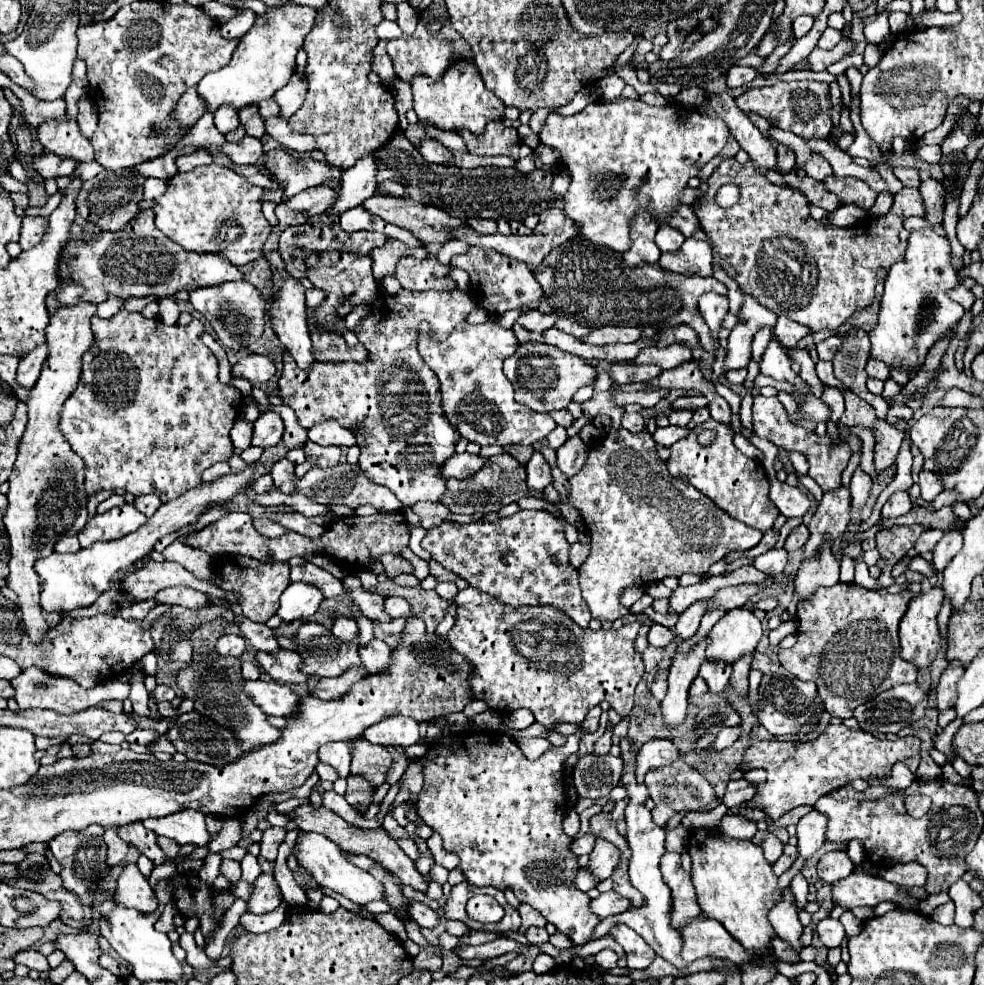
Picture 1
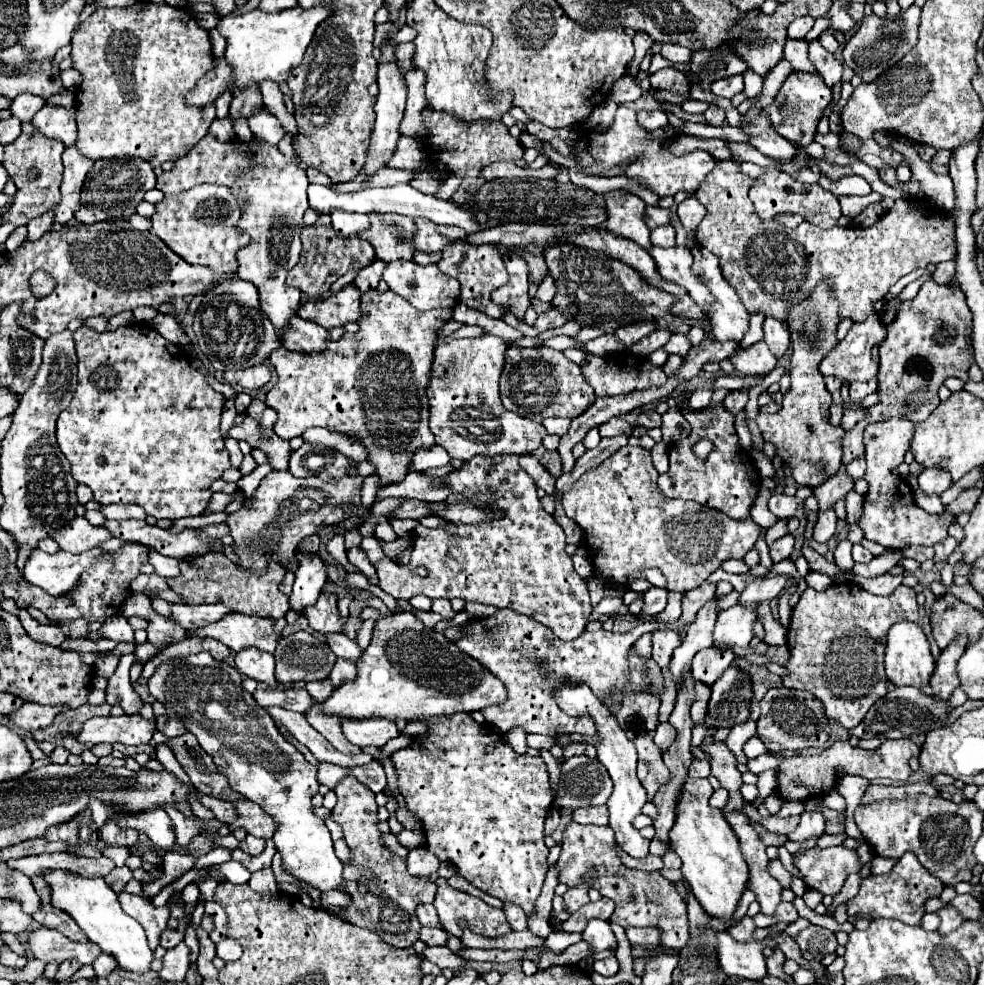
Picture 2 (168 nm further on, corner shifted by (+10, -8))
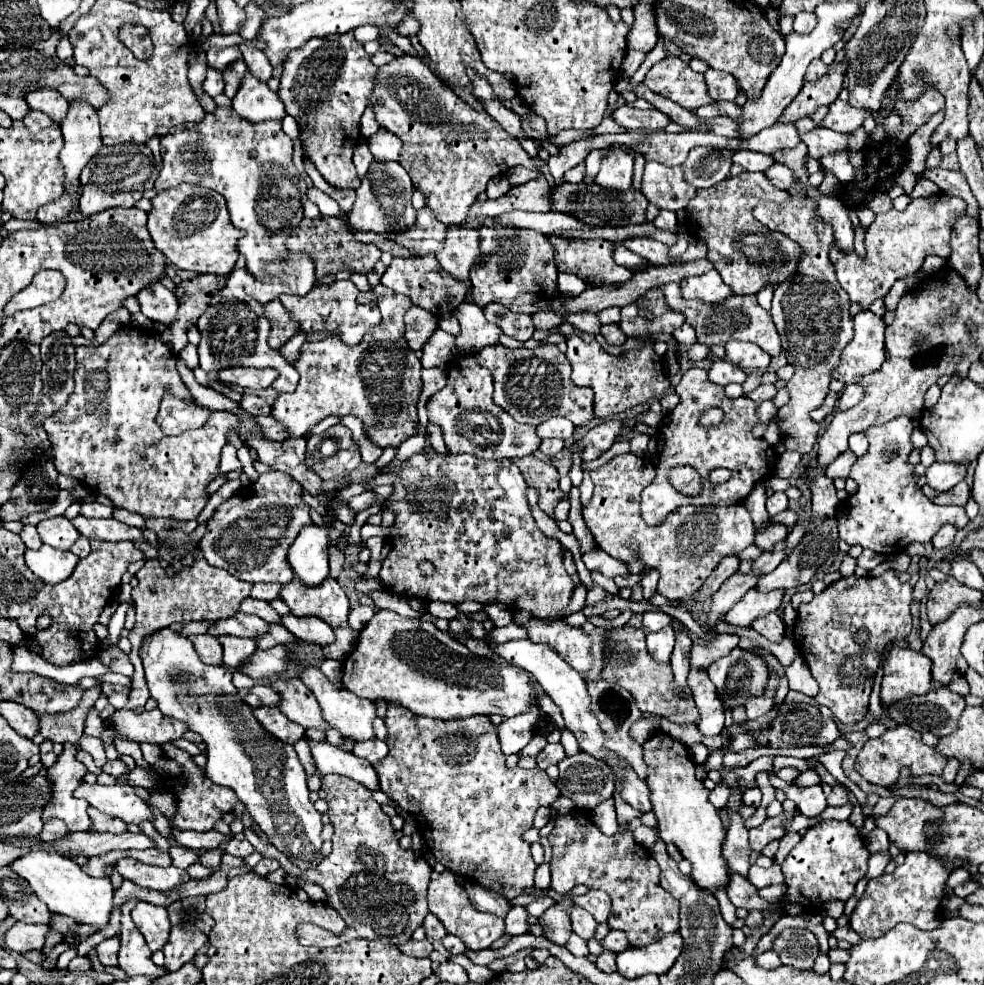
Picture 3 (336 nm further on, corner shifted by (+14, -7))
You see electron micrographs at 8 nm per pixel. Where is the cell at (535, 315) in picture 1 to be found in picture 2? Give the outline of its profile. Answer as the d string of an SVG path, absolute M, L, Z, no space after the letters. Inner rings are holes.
M551 308L549 312L543 312L543 314L537 316L533 328L539 330L539 332L547 332L547 330L551 330L551 328L559 328L559 326L563 326L567 320L569 320L567 314L561 314L561 312L557 312L557 310Z

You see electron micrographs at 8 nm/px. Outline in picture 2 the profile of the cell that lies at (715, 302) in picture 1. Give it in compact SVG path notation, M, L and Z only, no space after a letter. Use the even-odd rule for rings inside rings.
M651 246L649 254L655 260L655 266L657 266L657 272L661 274L661 278L683 286L689 292L689 296L693 298L693 302L701 308L703 316L709 318L709 306L713 304L713 294L705 286L705 282L701 282L701 278L697 278L693 274L693 270L691 270L693 254L685 246L673 246L673 248Z

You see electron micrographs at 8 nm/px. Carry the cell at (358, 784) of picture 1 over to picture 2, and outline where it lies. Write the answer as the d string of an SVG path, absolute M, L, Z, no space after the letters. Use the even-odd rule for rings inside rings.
M345 776L333 790L337 794L337 806L333 808L333 820L343 828L345 842L351 848L351 864L345 866L343 878L347 882L345 892L351 894L353 906L345 908L351 924L377 932L387 944L407 948L419 936L419 920L415 916L415 906L421 902L433 902L435 882L427 878L409 876L405 862L393 856L381 844L381 832L377 830L377 804L375 794L361 784L355 776Z

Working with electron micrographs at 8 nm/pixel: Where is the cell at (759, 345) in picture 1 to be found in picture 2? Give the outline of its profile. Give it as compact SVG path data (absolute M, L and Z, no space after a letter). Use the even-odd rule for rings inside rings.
M751 314L749 332L747 332L745 338L739 342L739 348L749 348L749 346L753 346L755 342L761 342L761 340L763 340L763 320L765 320L765 316L761 316L761 314Z

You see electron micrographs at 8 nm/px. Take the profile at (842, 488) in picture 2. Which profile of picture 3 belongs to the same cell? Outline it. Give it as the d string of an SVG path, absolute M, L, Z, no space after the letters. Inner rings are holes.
M847 449L845 453L841 453L835 461L831 461L831 463L827 465L825 473L827 473L829 479L837 479L837 477L847 479L847 477L849 477L849 469L851 469L851 465L853 465L855 461L857 461L855 453L853 453L851 449Z

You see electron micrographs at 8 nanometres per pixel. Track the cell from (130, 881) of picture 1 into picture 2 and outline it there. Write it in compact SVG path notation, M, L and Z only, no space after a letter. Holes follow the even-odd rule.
M119 892L119 902L121 902L121 908L145 928L149 946L155 950L155 946L159 944L161 932L167 928L169 906L155 908L147 898L133 896L129 892Z

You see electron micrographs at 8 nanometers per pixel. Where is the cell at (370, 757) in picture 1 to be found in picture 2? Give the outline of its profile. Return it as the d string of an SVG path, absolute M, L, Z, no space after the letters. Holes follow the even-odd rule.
M319 702L313 704L313 708L305 714L305 718L307 718L307 722L309 722L335 750L339 750L341 754L359 754L359 752L361 752L357 746L353 746L353 744L343 736L341 724L339 724L337 718L321 714L321 704L319 704Z

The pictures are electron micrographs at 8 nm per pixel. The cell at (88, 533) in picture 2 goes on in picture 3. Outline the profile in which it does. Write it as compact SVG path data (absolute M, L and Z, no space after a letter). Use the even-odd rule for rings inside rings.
M53 517L53 519L41 521L37 525L37 531L41 541L55 549L71 549L73 541L77 541L79 537L79 531L65 517Z

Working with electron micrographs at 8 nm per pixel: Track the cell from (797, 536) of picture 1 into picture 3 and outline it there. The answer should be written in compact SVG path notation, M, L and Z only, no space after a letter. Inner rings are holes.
M771 521L763 529L755 531L755 543L765 551L769 551L777 541L783 541L785 537L787 537L787 527L785 525L773 525Z

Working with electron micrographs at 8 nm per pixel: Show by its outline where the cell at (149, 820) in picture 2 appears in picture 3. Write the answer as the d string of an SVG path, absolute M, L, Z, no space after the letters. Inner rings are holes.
M83 783L73 793L77 799L85 799L89 805L97 807L99 811L119 817L125 823L139 825L141 821L153 821L151 809L133 793L131 785L89 785Z

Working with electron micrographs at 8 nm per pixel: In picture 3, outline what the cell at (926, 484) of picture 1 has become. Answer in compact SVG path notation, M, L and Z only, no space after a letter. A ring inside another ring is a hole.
M934 462L931 469L927 469L927 485L939 492L949 491L953 485L965 479L968 465Z

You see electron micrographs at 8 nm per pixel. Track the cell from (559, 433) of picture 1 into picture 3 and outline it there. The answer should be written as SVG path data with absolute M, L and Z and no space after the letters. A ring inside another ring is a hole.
M545 439L545 441L541 443L539 451L545 453L545 455L555 455L555 453L559 453L563 447L565 447L565 443L563 443L561 439Z

